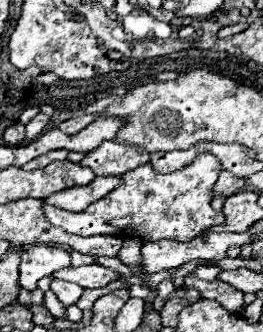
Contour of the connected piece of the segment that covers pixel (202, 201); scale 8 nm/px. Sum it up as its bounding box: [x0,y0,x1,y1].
[43,154,225,242]

